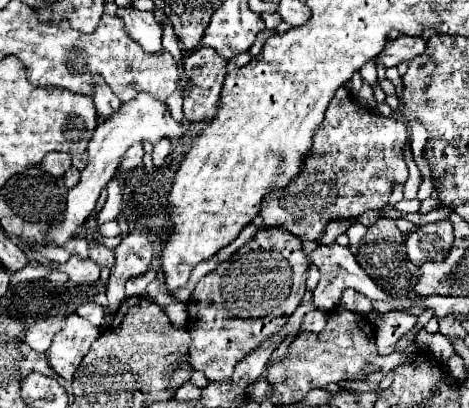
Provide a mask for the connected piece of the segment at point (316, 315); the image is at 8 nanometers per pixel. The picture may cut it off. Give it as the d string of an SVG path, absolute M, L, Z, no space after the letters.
M312 310L304 316L302 320L302 330L308 330L308 332L322 332L324 330L324 324L326 324L326 312L322 310Z

